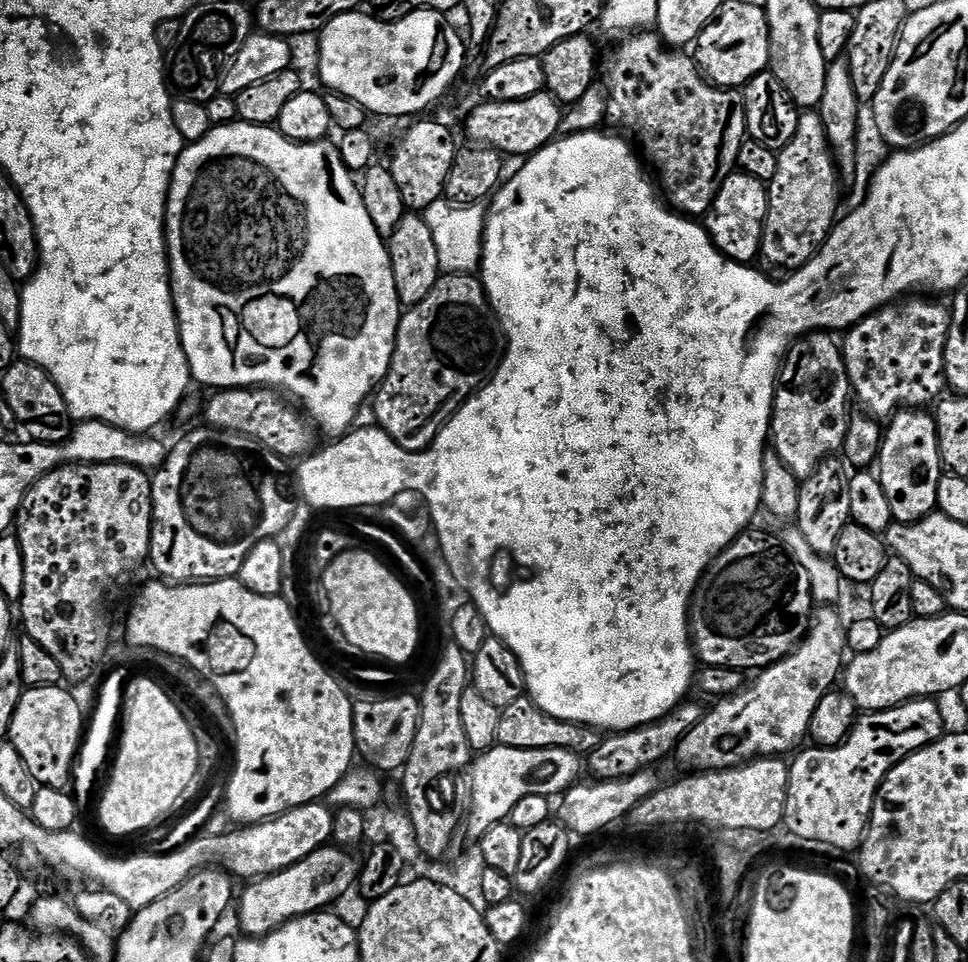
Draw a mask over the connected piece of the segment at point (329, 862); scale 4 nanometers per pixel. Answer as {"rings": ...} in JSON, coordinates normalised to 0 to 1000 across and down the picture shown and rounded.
{"rings":[[[336,879],[320,888],[320,892],[312,892],[312,896],[287,909],[257,918],[248,936],[249,958],[260,965],[261,974],[277,973],[309,952],[320,952],[342,945],[346,936],[353,935],[363,923],[365,926],[369,922],[374,898],[364,889],[363,885],[350,879]]]}

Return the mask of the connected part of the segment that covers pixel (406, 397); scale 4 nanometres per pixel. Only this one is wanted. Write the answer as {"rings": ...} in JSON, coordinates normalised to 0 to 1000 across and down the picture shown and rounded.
{"rings":[[[488,285],[456,286],[448,301],[444,301],[436,314],[425,317],[414,327],[405,378],[386,409],[387,440],[399,451],[403,451],[403,455],[407,455],[415,468],[434,470],[437,466],[443,466],[464,435],[479,421],[479,417],[492,411],[508,394],[512,381],[521,374],[522,365],[521,345],[508,315],[500,305],[499,294]]]}

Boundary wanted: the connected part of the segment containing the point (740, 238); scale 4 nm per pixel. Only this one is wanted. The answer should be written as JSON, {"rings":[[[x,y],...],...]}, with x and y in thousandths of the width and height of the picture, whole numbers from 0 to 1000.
{"rings":[[[757,178],[751,183],[736,207],[736,213],[729,226],[731,246],[737,256],[752,270],[763,274],[776,275],[777,269],[785,266],[789,232],[793,221],[793,193],[783,185],[771,179]]]}

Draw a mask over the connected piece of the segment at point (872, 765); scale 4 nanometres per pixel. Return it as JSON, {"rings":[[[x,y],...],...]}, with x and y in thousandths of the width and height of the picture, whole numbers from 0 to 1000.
{"rings":[[[956,726],[937,728],[926,736],[889,743],[881,753],[880,762],[860,778],[835,775],[823,781],[822,791],[817,791],[814,799],[809,860],[826,875],[840,873],[872,886],[887,883],[901,848],[903,830],[915,805],[919,805],[928,792],[974,764],[976,760],[968,729]]]}

